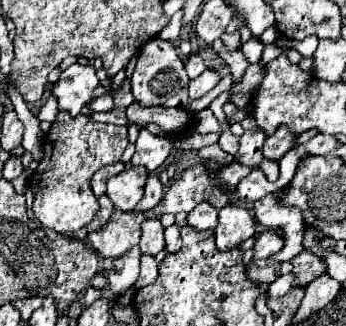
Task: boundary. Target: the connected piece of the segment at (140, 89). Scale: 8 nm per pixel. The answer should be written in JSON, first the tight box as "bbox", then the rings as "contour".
{"bbox":[131,38,189,106],"contour":[[[151,38],[143,50],[141,56],[137,60],[135,72],[131,76],[131,92],[135,96],[135,100],[143,106],[185,106],[189,102],[187,96],[187,72],[185,72],[185,64],[179,58],[175,46],[167,40],[159,40],[159,38]]]}

